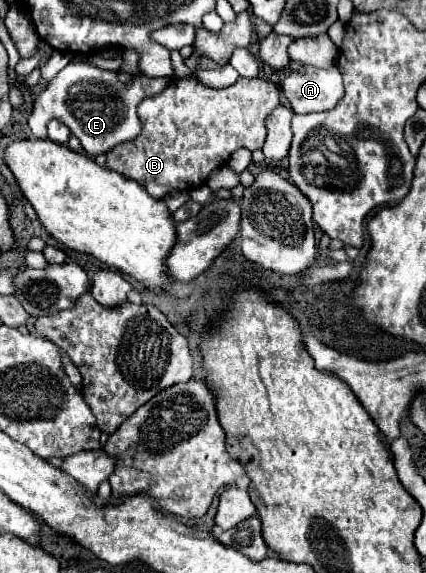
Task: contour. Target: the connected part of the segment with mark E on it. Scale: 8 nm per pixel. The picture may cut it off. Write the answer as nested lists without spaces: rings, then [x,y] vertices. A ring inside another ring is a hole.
[[[87,62],[67,64],[63,70],[73,70],[73,76],[59,72],[59,76],[47,84],[47,88],[35,98],[29,126],[35,138],[45,138],[47,124],[57,118],[81,140],[81,146],[89,156],[107,154],[113,146],[135,140],[143,130],[137,106],[169,86],[169,78],[147,78],[141,74],[123,82],[115,70],[103,70]]]

